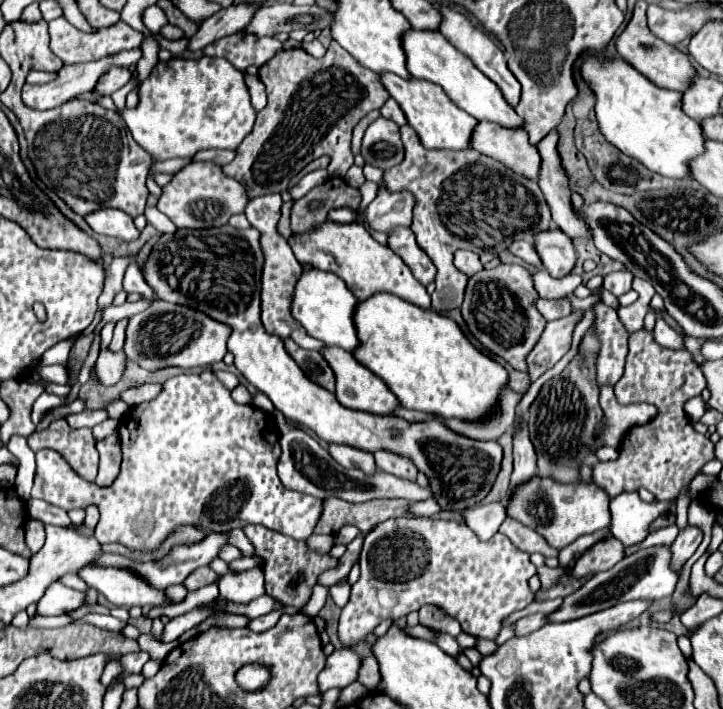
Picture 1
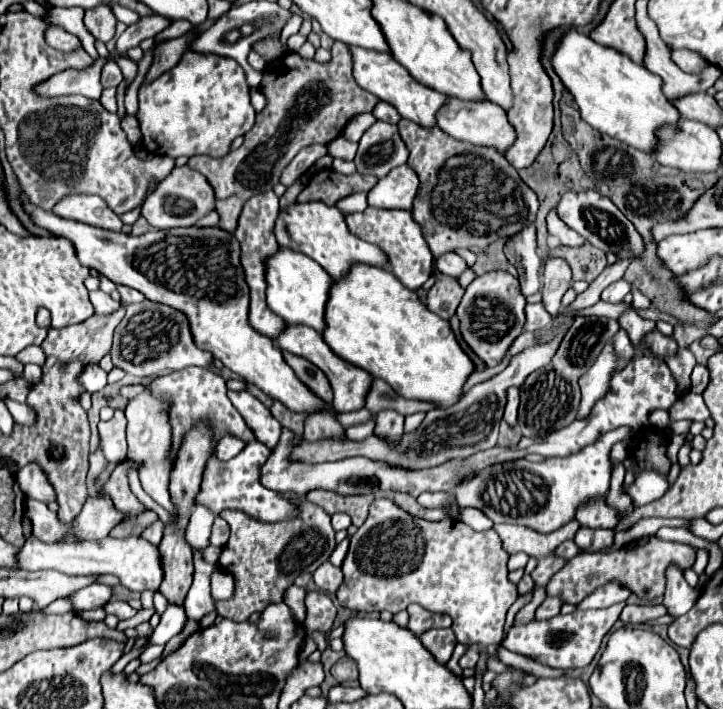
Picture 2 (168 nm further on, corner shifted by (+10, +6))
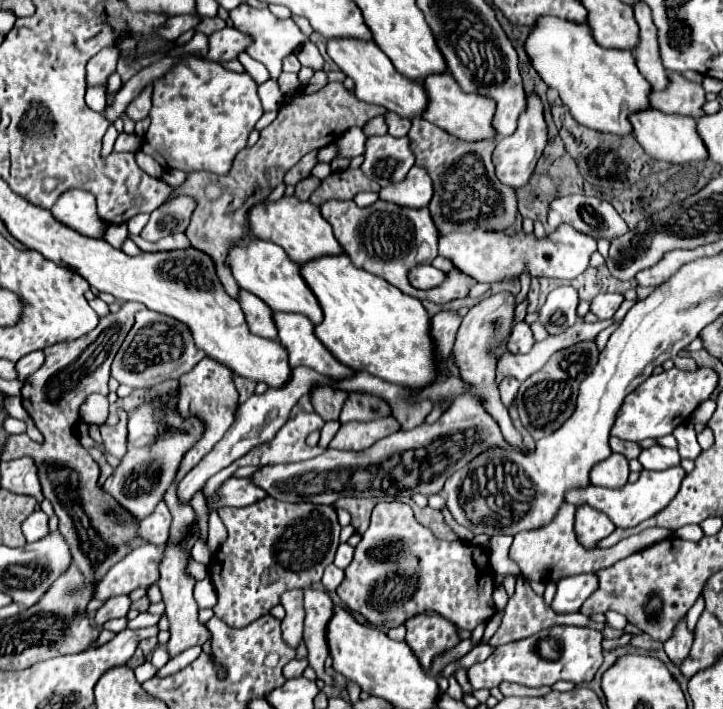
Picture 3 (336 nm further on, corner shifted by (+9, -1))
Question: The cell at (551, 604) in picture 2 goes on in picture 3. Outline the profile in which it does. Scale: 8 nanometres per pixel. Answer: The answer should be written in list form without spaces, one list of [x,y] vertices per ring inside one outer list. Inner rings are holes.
[[[583,573],[583,575],[561,579],[557,583],[557,593],[551,603],[551,609],[555,613],[573,613],[583,605],[587,595],[595,591],[595,587],[597,583],[595,583],[593,573]]]

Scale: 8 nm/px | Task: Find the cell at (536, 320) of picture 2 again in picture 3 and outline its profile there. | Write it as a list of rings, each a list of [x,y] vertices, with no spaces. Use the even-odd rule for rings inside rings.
[[[519,321],[513,331],[511,331],[511,337],[509,337],[509,351],[515,351],[515,353],[527,353],[531,351],[535,339],[533,339],[533,331],[531,331],[531,325],[527,321]]]

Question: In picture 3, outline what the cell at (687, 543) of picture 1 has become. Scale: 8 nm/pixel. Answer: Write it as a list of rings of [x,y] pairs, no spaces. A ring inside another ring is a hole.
[[[683,617],[683,619],[679,619],[679,623],[673,629],[673,635],[665,643],[665,653],[671,657],[671,661],[681,663],[681,659],[685,659],[685,655],[691,647],[691,639],[693,639],[693,635],[687,629],[687,617]]]

